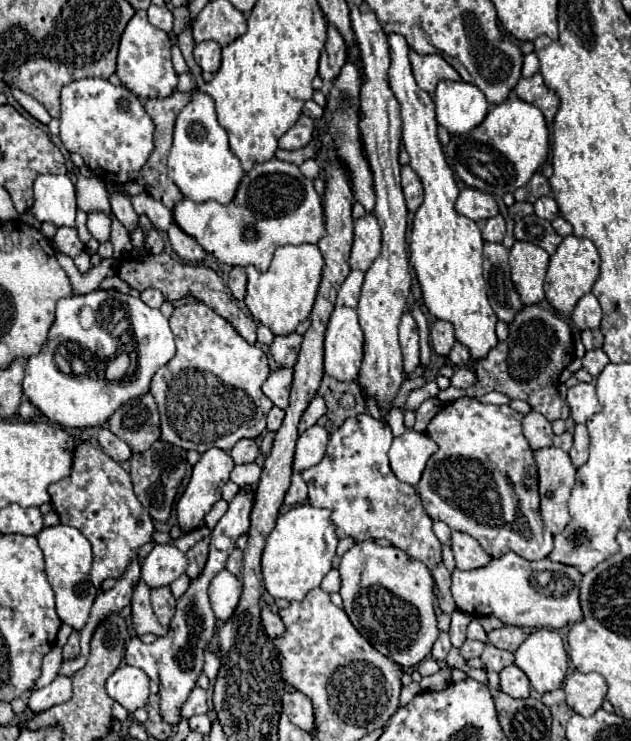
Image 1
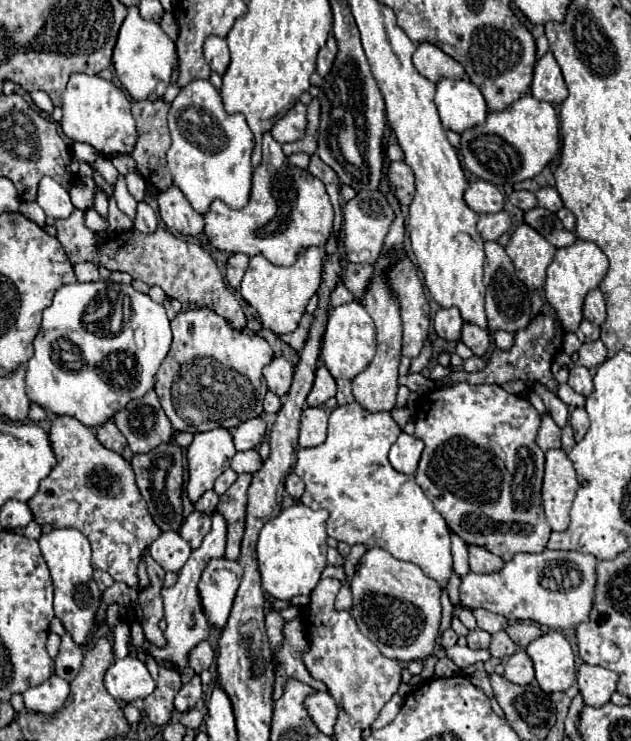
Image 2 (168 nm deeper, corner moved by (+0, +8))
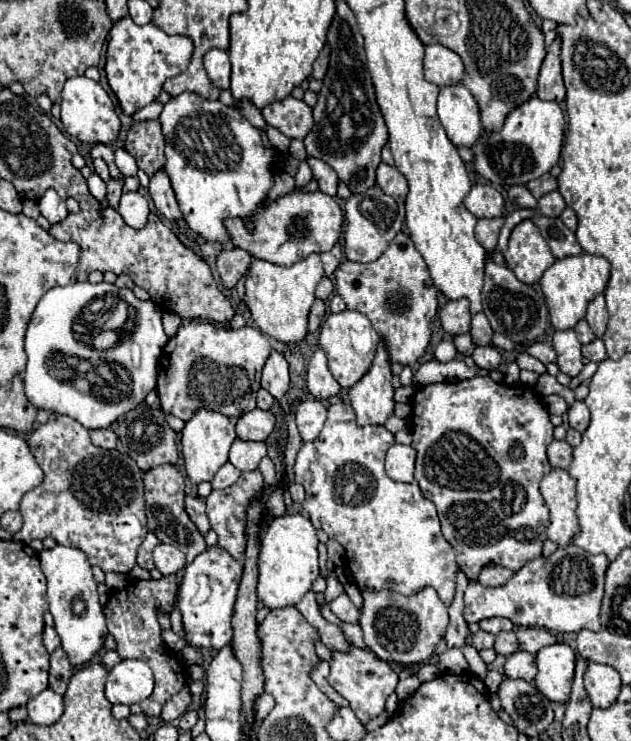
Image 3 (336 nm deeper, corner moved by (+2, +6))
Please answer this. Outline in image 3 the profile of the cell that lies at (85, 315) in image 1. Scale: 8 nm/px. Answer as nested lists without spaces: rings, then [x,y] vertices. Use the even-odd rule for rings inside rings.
[[[76,281],[76,283],[66,285],[66,287],[54,287],[54,289],[50,289],[50,291],[46,291],[46,293],[44,293],[44,297],[38,301],[38,305],[36,305],[36,309],[34,309],[34,313],[32,313],[32,319],[30,319],[30,323],[28,323],[28,329],[26,329],[26,339],[24,339],[24,349],[26,349],[26,355],[28,355],[28,363],[26,363],[26,371],[24,371],[24,387],[26,387],[26,397],[28,397],[28,401],[30,401],[34,407],[38,407],[38,409],[46,409],[46,411],[52,411],[52,413],[64,413],[64,415],[70,415],[70,417],[74,417],[78,423],[82,423],[86,429],[102,429],[102,427],[110,427],[110,425],[112,425],[112,423],[114,423],[120,415],[124,415],[124,413],[128,413],[130,409],[138,407],[138,405],[144,401],[144,397],[146,397],[146,395],[148,395],[148,393],[156,387],[156,377],[158,377],[158,361],[160,361],[160,355],[162,355],[162,349],[164,349],[166,341],[168,341],[168,337],[166,337],[166,333],[164,333],[164,329],[162,329],[162,311],[160,311],[160,307],[158,307],[154,301],[140,301],[140,299],[136,299],[136,297],[134,297],[134,293],[132,293],[130,289],[118,289],[116,285],[110,285],[110,283],[98,283],[98,285],[92,285],[92,283],[88,283],[88,281],[86,281],[86,283],[78,283],[78,281]],[[106,293],[112,293],[112,295],[116,295],[116,297],[120,297],[120,299],[124,299],[124,301],[128,303],[128,307],[130,307],[130,319],[128,319],[128,323],[126,323],[126,325],[118,331],[118,333],[120,333],[120,343],[118,343],[116,347],[112,347],[112,349],[98,351],[98,349],[94,349],[94,347],[92,347],[86,339],[82,339],[82,337],[80,337],[80,335],[82,335],[82,329],[78,329],[78,327],[80,327],[80,323],[78,323],[78,321],[90,321],[90,317],[88,317],[88,319],[86,319],[86,317],[80,317],[80,313],[82,313],[82,311],[84,311],[84,309],[86,309],[86,307],[88,307],[88,305],[90,305],[96,297],[102,297],[102,295],[106,295]],[[98,363],[104,363],[104,371],[94,371]]]

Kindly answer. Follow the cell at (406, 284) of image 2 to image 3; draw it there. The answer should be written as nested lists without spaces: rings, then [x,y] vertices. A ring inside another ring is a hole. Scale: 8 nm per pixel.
[[[400,231],[376,261],[344,261],[334,277],[336,293],[344,299],[348,309],[358,311],[372,321],[390,361],[414,365],[432,337],[432,323],[438,313],[438,289],[412,239]]]

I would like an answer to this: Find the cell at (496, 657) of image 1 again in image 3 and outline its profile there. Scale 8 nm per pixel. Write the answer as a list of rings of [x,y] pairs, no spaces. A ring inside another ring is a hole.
[[[502,631],[496,635],[496,645],[494,645],[494,651],[500,653],[500,655],[512,655],[520,649],[518,645],[518,639],[516,639],[516,633],[514,631]]]

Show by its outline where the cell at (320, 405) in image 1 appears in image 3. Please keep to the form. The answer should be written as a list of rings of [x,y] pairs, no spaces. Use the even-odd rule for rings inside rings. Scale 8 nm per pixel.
[[[316,349],[314,357],[308,363],[306,385],[308,385],[308,391],[320,401],[324,401],[332,395],[338,395],[340,389],[342,389],[340,383],[332,377],[328,363],[326,363],[326,353],[322,349]]]

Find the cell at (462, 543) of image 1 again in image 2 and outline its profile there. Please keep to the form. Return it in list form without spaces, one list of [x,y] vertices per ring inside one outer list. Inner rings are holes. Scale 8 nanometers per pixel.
[[[468,545],[468,563],[474,573],[492,573],[504,565],[504,561],[498,555],[492,555],[480,545]]]

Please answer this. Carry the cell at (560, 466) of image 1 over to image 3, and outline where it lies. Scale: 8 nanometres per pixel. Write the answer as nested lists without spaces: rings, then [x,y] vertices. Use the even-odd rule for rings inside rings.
[[[552,469],[540,481],[540,493],[550,509],[548,539],[560,547],[570,545],[580,531],[576,517],[576,481],[564,469]]]

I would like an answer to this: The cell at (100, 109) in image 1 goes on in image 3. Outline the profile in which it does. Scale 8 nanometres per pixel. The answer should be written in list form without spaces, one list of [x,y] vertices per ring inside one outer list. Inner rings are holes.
[[[70,77],[62,89],[60,119],[64,129],[82,143],[106,143],[116,139],[120,131],[120,119],[116,115],[110,95],[102,89],[100,83],[88,77]]]

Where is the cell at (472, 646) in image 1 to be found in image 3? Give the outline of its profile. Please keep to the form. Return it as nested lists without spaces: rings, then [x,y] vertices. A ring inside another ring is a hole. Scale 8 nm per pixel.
[[[478,631],[476,635],[472,635],[472,647],[476,651],[480,651],[480,649],[492,649],[494,647],[494,635],[486,633],[486,631]]]

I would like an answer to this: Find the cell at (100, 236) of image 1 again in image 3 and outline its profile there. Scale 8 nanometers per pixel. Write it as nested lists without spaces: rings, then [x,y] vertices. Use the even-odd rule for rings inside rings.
[[[92,173],[92,175],[88,177],[88,187],[90,187],[90,193],[92,193],[98,201],[102,201],[102,199],[106,197],[106,183],[104,183],[96,173]]]

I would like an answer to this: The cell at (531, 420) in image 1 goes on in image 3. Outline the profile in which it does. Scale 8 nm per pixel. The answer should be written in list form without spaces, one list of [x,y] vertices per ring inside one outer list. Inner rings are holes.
[[[552,441],[548,445],[548,461],[556,469],[568,469],[572,463],[572,447],[566,441]]]

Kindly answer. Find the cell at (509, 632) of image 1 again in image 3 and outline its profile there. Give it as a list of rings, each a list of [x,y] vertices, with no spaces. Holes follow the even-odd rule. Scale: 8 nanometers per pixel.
[[[520,627],[520,629],[516,629],[516,635],[518,635],[520,649],[528,651],[528,653],[538,653],[542,647],[558,641],[558,637],[554,633],[550,633],[548,629],[542,629],[542,627]]]

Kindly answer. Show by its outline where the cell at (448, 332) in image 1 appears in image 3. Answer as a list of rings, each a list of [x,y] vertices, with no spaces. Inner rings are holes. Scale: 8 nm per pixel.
[[[456,299],[456,301],[448,301],[442,311],[440,311],[440,321],[442,327],[450,333],[450,335],[462,335],[470,331],[470,301],[468,299]]]

